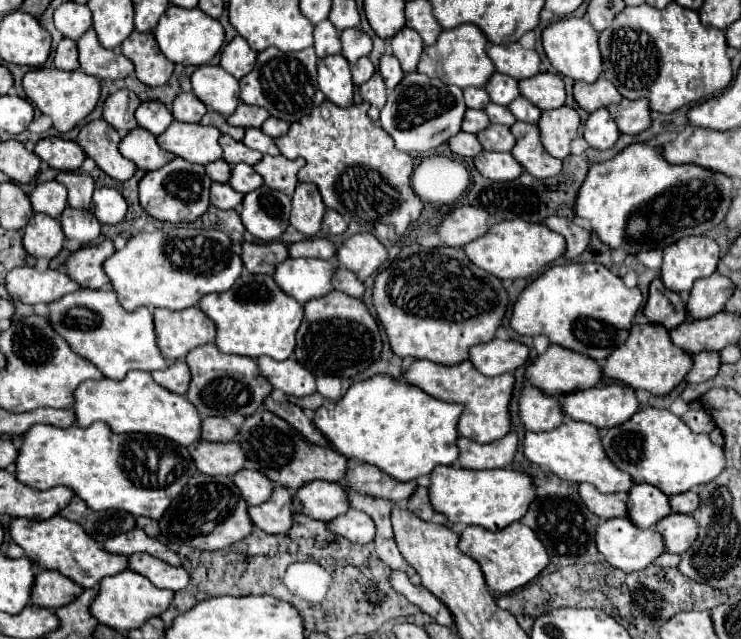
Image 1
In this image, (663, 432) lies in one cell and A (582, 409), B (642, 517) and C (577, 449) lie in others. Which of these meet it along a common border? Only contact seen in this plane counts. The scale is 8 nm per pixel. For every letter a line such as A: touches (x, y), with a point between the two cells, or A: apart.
A: touches (621, 423)
B: touches (654, 486)
C: touches (613, 460)

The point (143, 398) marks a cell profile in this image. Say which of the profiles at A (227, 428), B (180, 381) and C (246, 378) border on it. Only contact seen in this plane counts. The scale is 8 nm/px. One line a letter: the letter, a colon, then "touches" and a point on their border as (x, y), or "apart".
A: touches (201, 428)
B: touches (165, 387)
C: touches (194, 406)

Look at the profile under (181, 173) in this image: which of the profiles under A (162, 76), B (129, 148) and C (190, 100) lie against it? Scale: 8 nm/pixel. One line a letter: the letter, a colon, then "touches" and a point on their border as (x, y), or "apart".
A: apart
B: touches (160, 167)
C: apart

